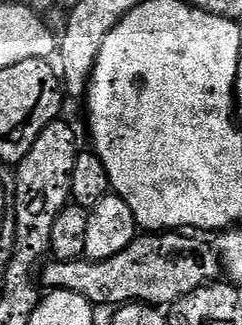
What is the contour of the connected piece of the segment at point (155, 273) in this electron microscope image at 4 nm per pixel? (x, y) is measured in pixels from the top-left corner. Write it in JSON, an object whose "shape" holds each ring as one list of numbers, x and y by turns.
{"shape":[[148,232,138,236,126,249,118,252,118,256,104,258,101,262,49,261,49,266,39,271,38,278,45,282,48,290,78,292,78,296,96,308,119,308,125,304,167,308,182,296,221,277,222,263,217,247,200,238,203,237,188,232]]}

